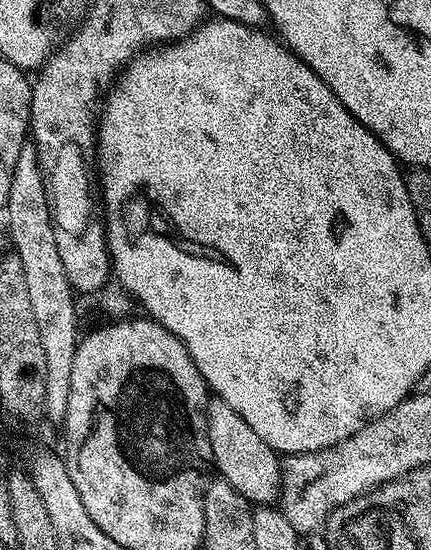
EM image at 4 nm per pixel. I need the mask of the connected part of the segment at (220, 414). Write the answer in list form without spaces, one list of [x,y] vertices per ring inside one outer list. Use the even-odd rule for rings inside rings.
[[[214,397],[206,404],[208,441],[212,445],[212,457],[217,474],[236,489],[251,505],[270,505],[279,498],[282,486],[282,459],[279,452],[272,450],[228,405],[228,401]]]

